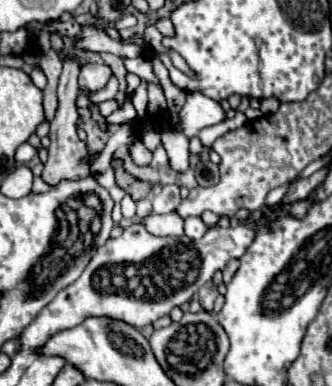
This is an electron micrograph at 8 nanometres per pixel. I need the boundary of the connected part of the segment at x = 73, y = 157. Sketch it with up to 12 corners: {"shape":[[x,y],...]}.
{"shape":[[64,62],[42,180],[90,176],[78,138],[78,62]]}

